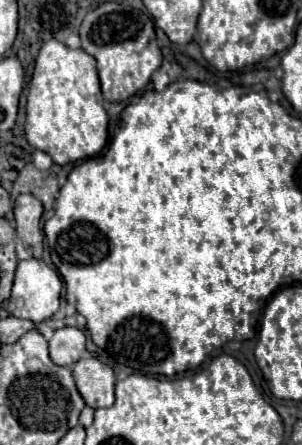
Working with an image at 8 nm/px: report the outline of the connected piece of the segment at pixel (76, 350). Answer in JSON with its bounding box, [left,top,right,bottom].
[50,327,86,367]

